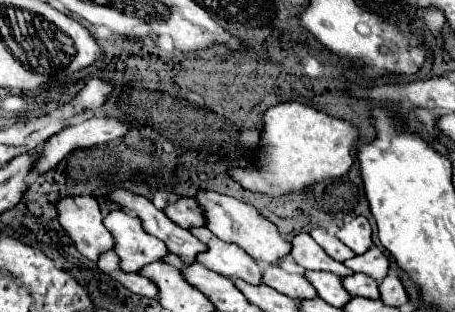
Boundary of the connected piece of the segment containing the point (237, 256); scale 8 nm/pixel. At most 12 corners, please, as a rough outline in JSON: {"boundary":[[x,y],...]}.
{"boundary":[[207,228],[191,232],[209,248],[199,264],[227,278],[261,284],[263,270],[237,244]]}

